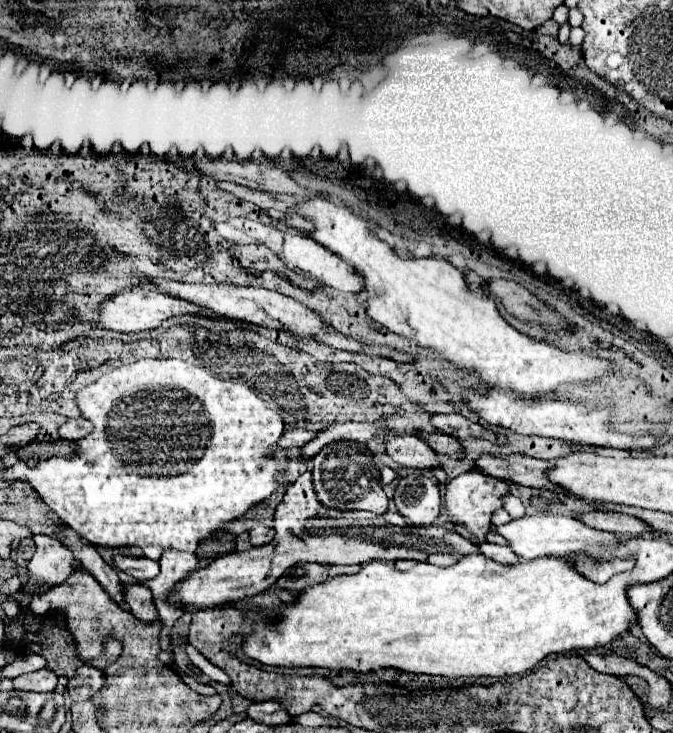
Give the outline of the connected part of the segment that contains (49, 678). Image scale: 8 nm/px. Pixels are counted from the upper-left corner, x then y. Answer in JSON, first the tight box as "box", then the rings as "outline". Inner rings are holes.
{"box":[14,669,58,691],"outline":[[[40,669],[40,671],[32,671],[26,673],[26,677],[22,677],[22,683],[14,685],[16,689],[24,689],[24,691],[54,691],[58,683],[58,677],[54,671],[50,669]]]}

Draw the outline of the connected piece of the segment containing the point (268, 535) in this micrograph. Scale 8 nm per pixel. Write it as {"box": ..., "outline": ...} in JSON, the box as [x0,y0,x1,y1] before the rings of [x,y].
{"box":[250,525,274,547],"outline":[[[260,525],[260,527],[256,527],[256,529],[250,531],[250,543],[252,543],[254,547],[266,545],[266,543],[272,541],[272,539],[274,539],[274,529],[268,527],[268,525]]]}

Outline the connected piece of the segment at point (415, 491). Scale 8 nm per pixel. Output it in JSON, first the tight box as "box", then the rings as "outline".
{"box":[394,473,440,527],"outline":[[[410,473],[400,479],[394,493],[396,509],[412,525],[426,527],[440,515],[440,491],[438,483],[426,473]]]}

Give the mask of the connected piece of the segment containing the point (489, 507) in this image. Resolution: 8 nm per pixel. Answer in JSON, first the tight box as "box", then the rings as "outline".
{"box":[446,471,510,535],"outline":[[[470,471],[470,473],[462,473],[456,479],[452,479],[446,485],[446,509],[452,521],[460,521],[462,525],[466,525],[474,535],[486,535],[492,527],[492,513],[502,507],[502,499],[508,495],[510,485],[506,481],[494,479],[490,475],[484,475],[480,471]]]}

